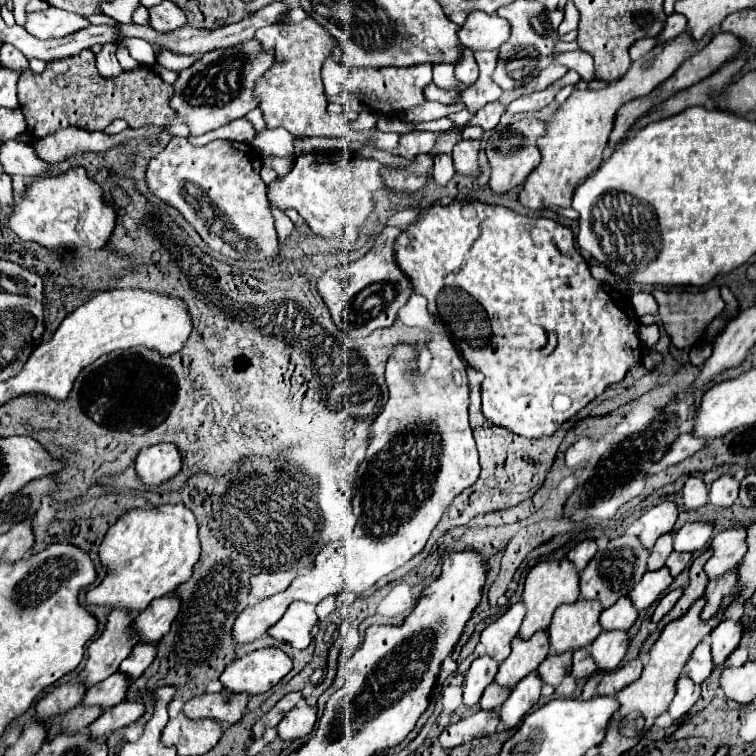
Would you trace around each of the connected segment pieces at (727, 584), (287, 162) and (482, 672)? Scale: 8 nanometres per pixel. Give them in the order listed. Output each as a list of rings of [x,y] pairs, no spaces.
[[[730,571],[730,573],[726,573],[722,579],[708,583],[706,593],[704,593],[706,605],[704,605],[702,615],[700,615],[704,621],[706,621],[706,619],[712,619],[712,617],[718,613],[722,599],[732,593],[734,585],[736,585],[736,571]]]
[[[264,157],[264,165],[272,167],[278,173],[278,177],[284,175],[292,167],[292,163],[294,163],[294,157],[290,157],[290,159],[270,159],[270,157]]]
[[[478,657],[468,673],[466,673],[466,683],[464,683],[464,705],[466,707],[474,707],[484,689],[494,683],[494,677],[496,677],[496,671],[498,671],[498,663],[490,657]]]

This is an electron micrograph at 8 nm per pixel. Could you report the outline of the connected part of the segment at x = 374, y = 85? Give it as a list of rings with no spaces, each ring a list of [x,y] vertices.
[[[420,63],[410,67],[354,67],[350,69],[350,85],[348,91],[360,99],[374,113],[384,115],[400,115],[410,107],[422,105],[424,87],[432,81],[432,65]]]

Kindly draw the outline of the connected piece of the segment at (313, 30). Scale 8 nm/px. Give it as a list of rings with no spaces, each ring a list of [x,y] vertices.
[[[312,17],[296,25],[276,23],[264,27],[256,33],[256,39],[264,45],[264,51],[274,49],[274,63],[256,81],[256,89],[254,89],[254,97],[264,113],[266,127],[284,127],[296,137],[348,137],[354,141],[372,139],[376,149],[388,153],[392,153],[398,147],[400,133],[382,133],[376,127],[354,133],[343,114],[329,114],[326,111],[326,93],[324,99],[320,97],[314,97],[312,101],[308,99],[310,91],[324,91],[322,65],[328,57],[334,57],[334,49],[336,49],[334,37]]]

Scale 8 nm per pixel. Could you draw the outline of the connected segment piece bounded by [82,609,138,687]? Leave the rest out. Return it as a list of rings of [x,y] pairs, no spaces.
[[[114,609],[108,615],[104,631],[88,647],[88,661],[82,677],[86,687],[92,687],[116,673],[118,665],[130,655],[134,643],[138,641],[136,635],[128,633],[130,625],[130,613],[124,609]]]

